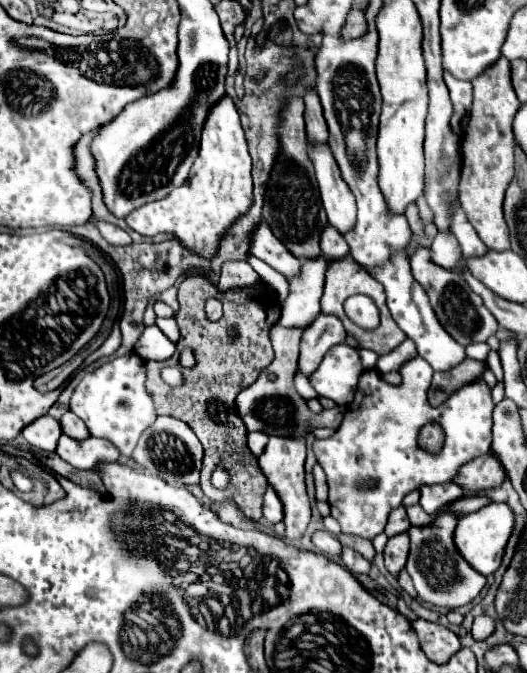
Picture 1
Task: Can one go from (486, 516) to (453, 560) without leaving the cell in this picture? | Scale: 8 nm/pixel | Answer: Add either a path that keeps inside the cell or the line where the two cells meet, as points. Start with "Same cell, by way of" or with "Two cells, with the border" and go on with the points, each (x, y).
Two cells, with the border (458, 522), (454, 530), (455, 547), (462, 554), (463, 559), (466, 559), (467, 563), (470, 563), (471, 567), (473, 567)

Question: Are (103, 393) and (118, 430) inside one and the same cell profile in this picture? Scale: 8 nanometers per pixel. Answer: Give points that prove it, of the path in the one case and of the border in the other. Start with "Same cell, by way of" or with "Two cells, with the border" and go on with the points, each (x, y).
Same cell, by way of (111, 433)

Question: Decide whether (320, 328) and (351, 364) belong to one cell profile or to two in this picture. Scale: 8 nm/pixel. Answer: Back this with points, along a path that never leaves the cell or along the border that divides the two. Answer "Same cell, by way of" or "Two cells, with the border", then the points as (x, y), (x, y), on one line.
Two cells, with the border (309, 378), (311, 373), (319, 367), (331, 347), (346, 342)

